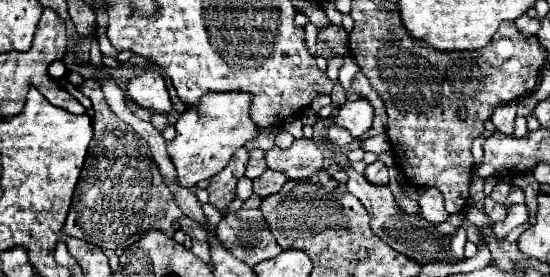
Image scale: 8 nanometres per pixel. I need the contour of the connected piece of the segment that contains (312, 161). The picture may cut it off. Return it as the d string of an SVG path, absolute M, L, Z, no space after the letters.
M299 139L289 149L273 147L265 151L265 163L269 169L287 175L287 179L307 179L323 169L323 151L311 139Z

